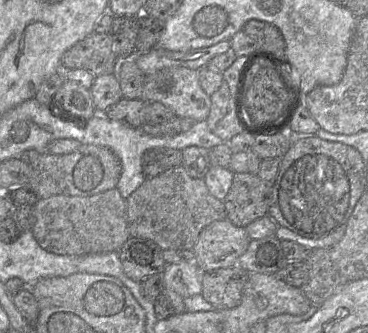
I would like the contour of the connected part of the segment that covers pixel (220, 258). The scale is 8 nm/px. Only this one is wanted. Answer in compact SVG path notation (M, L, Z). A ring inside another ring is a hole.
M226 218L214 221L201 231L192 248L195 264L201 272L236 266L251 240L245 227L236 226Z

